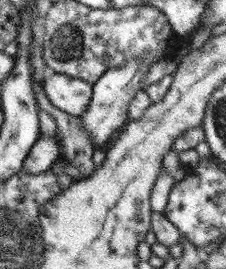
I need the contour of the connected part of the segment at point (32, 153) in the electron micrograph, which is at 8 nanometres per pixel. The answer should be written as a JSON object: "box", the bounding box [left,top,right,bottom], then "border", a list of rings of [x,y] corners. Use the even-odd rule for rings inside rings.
{"box":[22,134,60,175],"border":[[[38,134],[35,143],[29,148],[22,163],[22,169],[28,174],[37,175],[49,170],[51,164],[59,158],[60,145],[55,137]]]}

